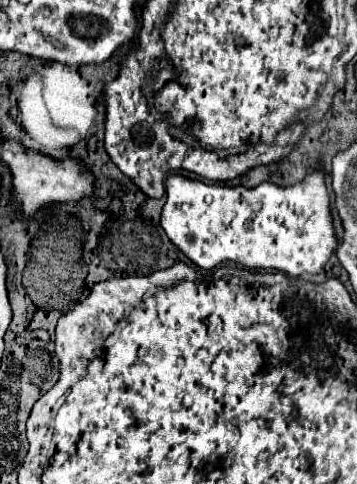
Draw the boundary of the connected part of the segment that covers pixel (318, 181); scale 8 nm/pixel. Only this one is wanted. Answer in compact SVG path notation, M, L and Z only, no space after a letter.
M323 171L309 173L293 187L261 183L259 187L225 187L203 181L193 181L183 175L171 175L165 181L167 203L161 213L161 227L171 243L185 253L197 267L211 269L221 261L235 261L249 269L277 269L291 277L303 273L319 273L335 251L337 239L329 213L329 195L323 183Z

